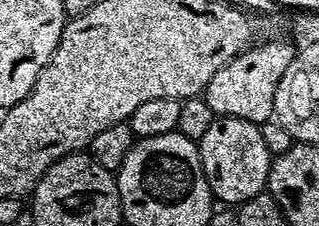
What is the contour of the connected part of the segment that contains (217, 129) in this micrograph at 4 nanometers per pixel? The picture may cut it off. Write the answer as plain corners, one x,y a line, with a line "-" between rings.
216,120
209,125
208,132
197,142
199,158
203,162
205,180
211,185
212,199
223,204
238,204
249,200
252,194
264,193
267,185
267,171
269,169
269,153
265,140
260,137
260,127
254,122
240,122
238,120

